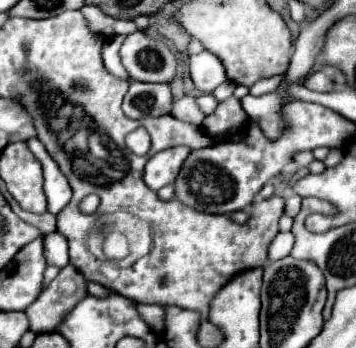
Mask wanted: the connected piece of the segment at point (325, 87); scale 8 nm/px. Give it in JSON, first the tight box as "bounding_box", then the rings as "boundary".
{"bounding_box":[304,71,336,93],"boundary":[[[316,71],[316,73],[308,75],[306,81],[304,81],[304,85],[308,89],[312,89],[312,91],[322,91],[322,93],[328,93],[328,91],[334,91],[336,89],[334,81],[324,71]]]}

